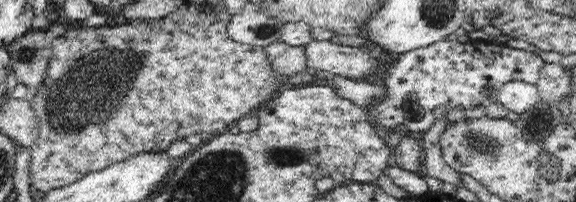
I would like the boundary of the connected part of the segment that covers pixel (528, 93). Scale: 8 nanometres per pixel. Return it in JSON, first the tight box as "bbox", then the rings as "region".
{"bbox":[498,81,541,116],"region":[[[513,81],[505,83],[498,91],[498,101],[507,110],[519,116],[541,103],[535,84]]]}

